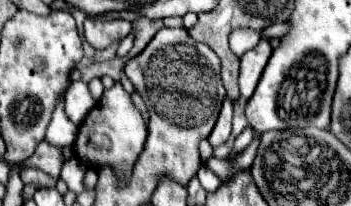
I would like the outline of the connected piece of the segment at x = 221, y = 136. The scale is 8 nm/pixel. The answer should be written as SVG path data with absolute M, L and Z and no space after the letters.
M225 98L223 108L221 108L221 114L217 118L217 124L215 124L215 128L213 128L211 136L209 136L209 144L213 148L217 148L223 142L227 142L227 138L231 134L231 110L233 110L233 104L231 104L229 98Z

